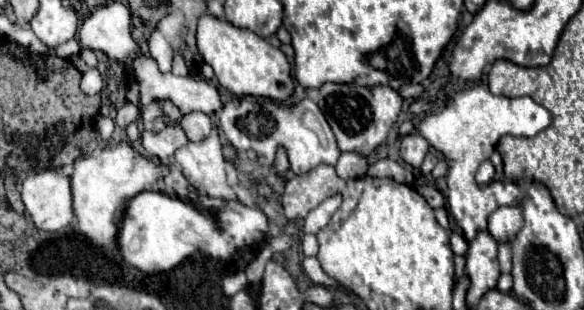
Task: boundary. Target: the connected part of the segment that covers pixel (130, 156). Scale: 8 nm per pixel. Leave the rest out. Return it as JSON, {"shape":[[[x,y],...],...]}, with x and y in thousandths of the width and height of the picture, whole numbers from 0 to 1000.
{"shape":[[[209,455],[199,474],[175,481],[168,500],[130,513],[123,558],[123,635],[127,635],[127,694],[134,706],[134,739],[158,784],[178,797],[182,810],[195,810],[202,726],[223,642],[240,616],[257,610],[271,577],[281,577],[284,565],[288,565],[288,532],[271,532],[260,513],[240,500],[223,455]]]}

